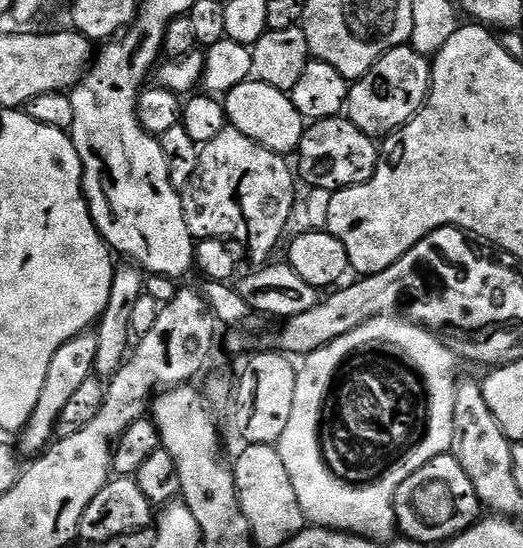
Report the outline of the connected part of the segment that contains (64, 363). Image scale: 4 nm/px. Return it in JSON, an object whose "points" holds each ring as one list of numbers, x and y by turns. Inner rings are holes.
{"points":[[85,332,74,336,58,352,54,352,54,360,50,360,50,372,46,376,46,384,42,388,42,396,25,424,24,429,19,431,19,449,25,450,28,456,36,456,41,453,53,441,52,429,60,426,60,413,66,408,67,402,74,397,74,392,87,378,93,377,95,368,95,356,98,353,97,335,92,332]]}

